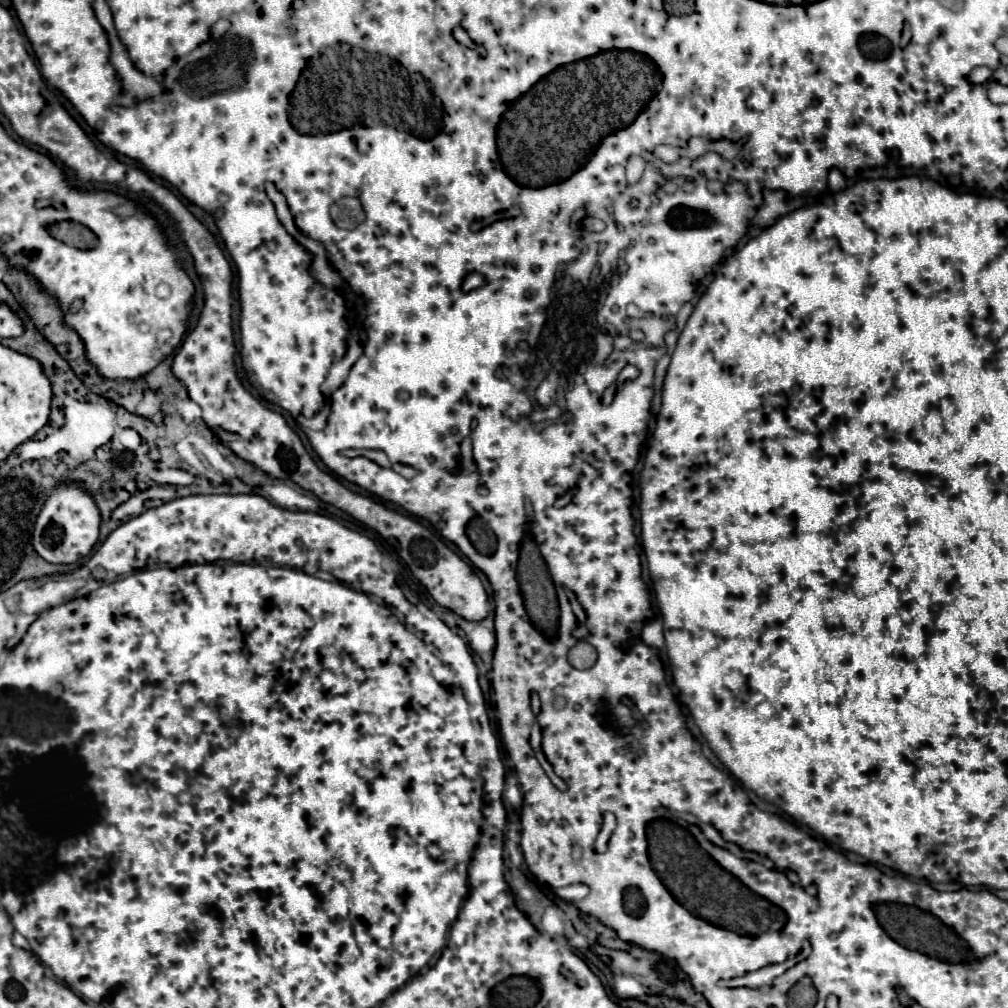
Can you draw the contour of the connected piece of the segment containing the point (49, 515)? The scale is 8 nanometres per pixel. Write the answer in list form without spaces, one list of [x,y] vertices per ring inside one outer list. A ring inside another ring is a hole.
[[[58,485],[34,523],[34,549],[48,563],[74,563],[86,557],[98,541],[100,513],[94,499],[80,485]]]

